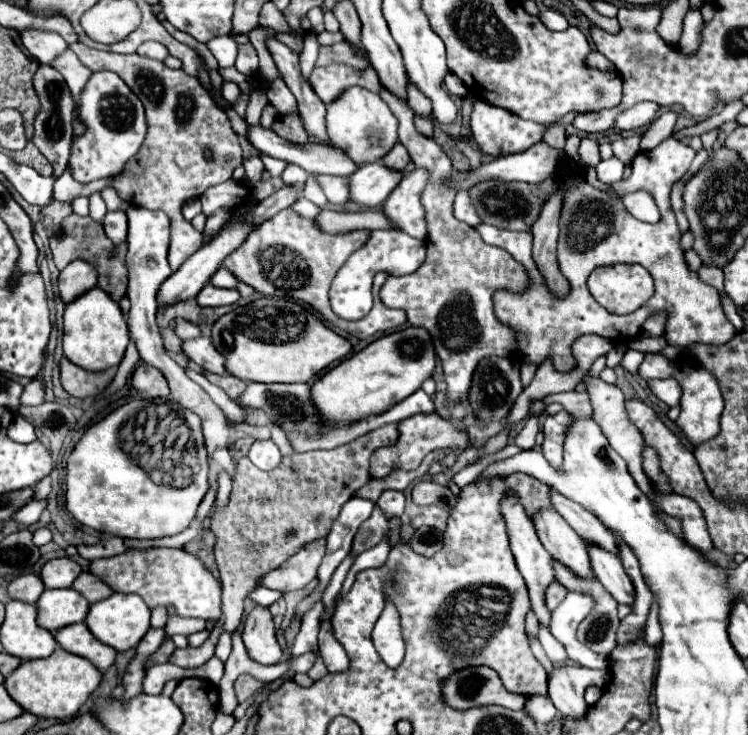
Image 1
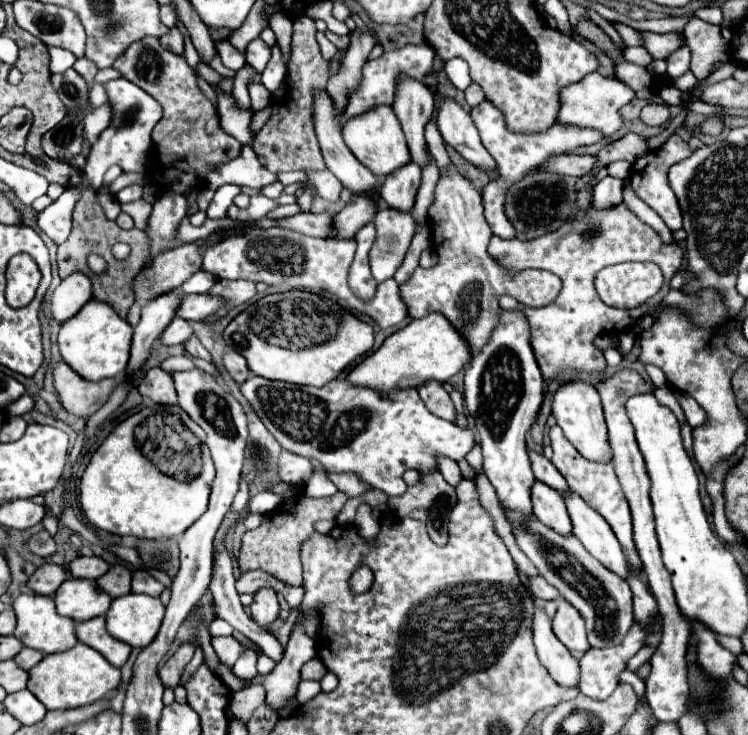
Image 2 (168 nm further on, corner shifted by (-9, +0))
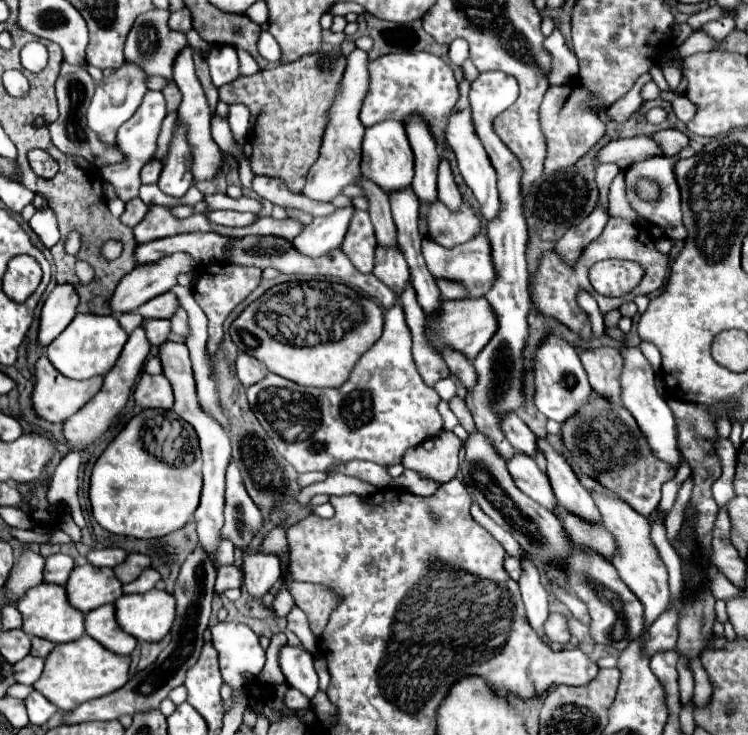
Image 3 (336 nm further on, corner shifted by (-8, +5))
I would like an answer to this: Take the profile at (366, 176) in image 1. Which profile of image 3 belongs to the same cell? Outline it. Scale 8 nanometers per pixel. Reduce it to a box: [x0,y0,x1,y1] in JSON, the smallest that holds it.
[292,208,354,258]

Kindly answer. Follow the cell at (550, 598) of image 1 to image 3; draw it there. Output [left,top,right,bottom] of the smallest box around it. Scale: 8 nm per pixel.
[504,556,522,580]

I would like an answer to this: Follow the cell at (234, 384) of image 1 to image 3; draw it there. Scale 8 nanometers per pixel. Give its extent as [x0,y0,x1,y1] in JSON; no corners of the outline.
[170,306,188,338]

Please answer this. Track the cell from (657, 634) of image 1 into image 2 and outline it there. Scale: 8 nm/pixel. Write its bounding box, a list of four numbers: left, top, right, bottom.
[626,647,655,671]

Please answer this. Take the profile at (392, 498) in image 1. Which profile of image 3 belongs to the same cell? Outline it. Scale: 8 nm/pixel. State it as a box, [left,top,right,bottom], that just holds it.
[248,248,442,472]

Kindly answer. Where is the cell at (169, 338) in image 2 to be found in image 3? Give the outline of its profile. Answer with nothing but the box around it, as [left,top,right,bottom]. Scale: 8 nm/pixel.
[142,320,170,346]

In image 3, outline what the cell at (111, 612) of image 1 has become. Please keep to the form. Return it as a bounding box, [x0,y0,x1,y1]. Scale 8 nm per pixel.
[116,590,176,642]

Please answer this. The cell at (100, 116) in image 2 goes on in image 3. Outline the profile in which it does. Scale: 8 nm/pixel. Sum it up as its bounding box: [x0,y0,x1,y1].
[86,62,150,144]

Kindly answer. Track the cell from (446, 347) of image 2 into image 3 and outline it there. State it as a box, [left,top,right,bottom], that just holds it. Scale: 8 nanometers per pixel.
[426,296,498,360]

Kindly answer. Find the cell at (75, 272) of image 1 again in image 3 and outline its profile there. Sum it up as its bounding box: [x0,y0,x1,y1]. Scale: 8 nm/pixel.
[38,284,78,348]

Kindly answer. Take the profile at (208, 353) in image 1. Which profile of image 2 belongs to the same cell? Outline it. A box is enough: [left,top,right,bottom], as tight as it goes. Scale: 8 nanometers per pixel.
[223,349,251,383]

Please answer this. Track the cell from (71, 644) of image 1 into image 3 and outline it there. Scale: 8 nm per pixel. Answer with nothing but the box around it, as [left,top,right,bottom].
[86,604,136,654]

